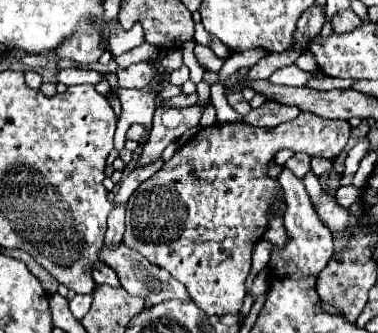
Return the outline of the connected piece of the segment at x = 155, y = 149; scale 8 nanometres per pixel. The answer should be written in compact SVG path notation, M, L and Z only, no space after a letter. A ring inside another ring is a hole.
M159 106L153 116L153 128L149 142L143 146L137 166L145 166L161 156L165 146L173 140L183 136L187 130L195 128L201 120L205 108L189 106L189 108L175 108L175 106Z

